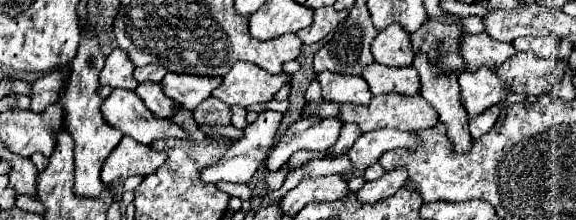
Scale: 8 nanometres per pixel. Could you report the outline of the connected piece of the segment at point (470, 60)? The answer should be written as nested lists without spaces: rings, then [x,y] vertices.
[[[485,31],[477,35],[465,33],[465,37],[459,41],[459,49],[461,59],[465,61],[465,71],[477,71],[481,65],[495,69],[515,53],[513,45],[501,45],[493,41]]]

